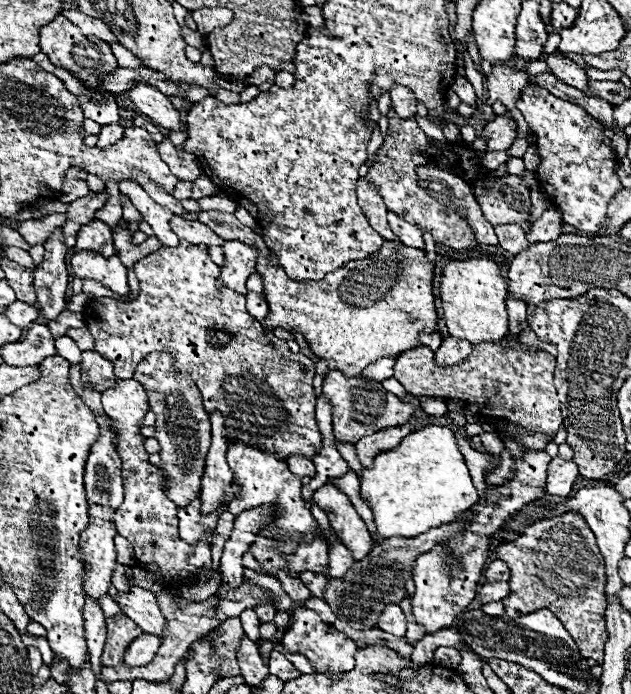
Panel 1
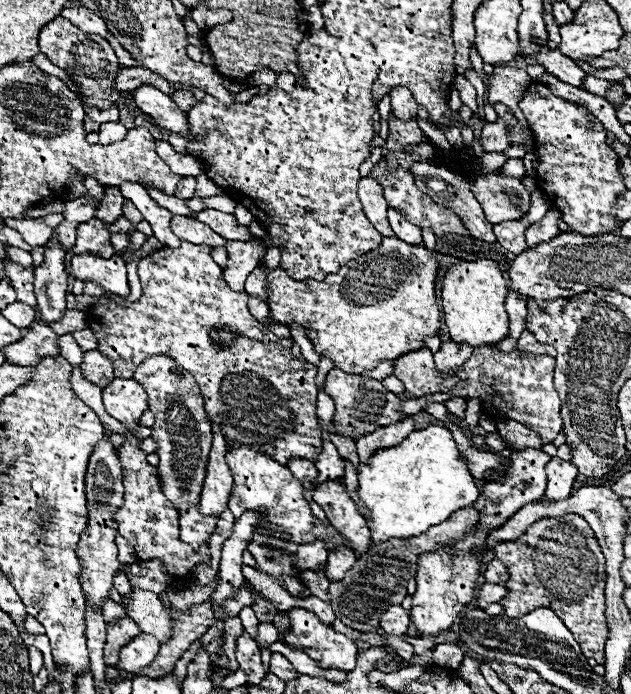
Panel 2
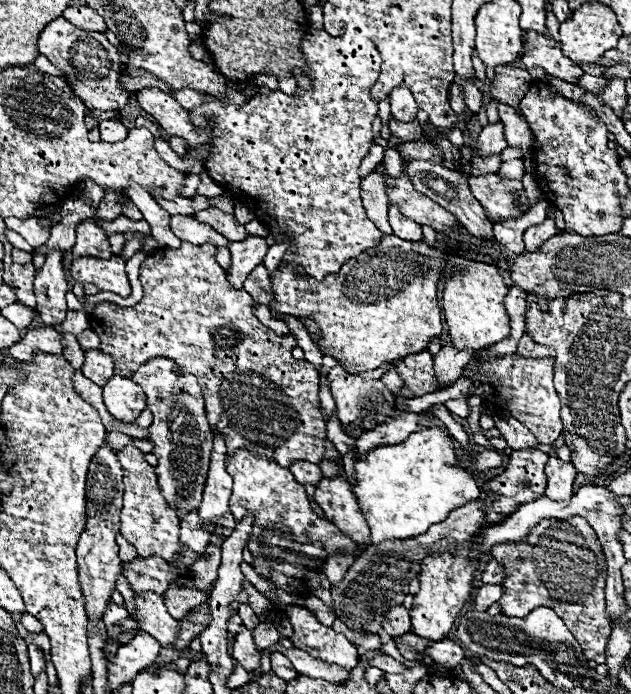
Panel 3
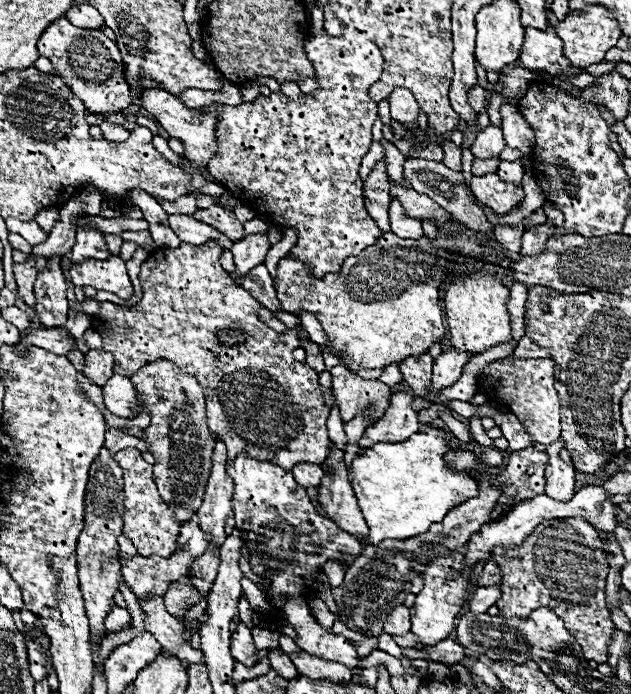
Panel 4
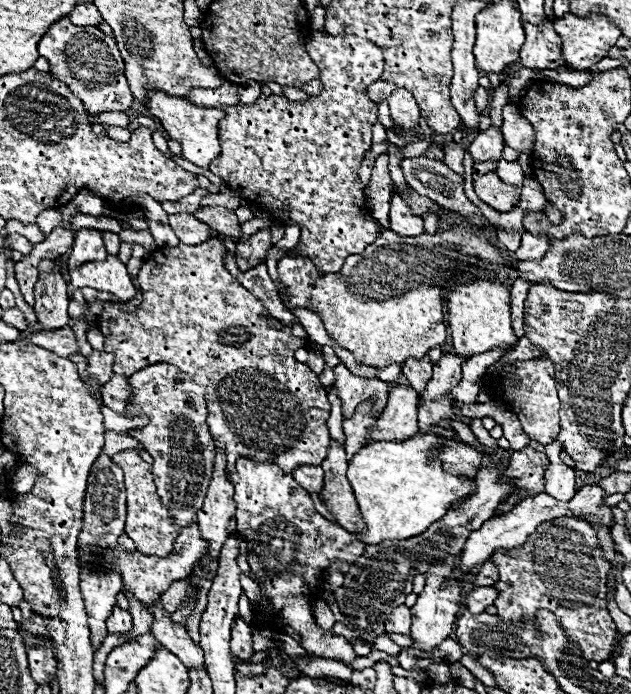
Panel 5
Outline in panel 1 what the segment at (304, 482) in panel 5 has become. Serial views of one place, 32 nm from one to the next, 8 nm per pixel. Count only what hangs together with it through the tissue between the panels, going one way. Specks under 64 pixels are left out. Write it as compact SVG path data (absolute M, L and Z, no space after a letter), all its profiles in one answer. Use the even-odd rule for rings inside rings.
M290 454L286 462L288 462L290 470L292 470L298 478L314 478L314 474L316 474L312 460L306 458L306 456L300 456L300 454L294 454L294 456L292 456L292 454Z

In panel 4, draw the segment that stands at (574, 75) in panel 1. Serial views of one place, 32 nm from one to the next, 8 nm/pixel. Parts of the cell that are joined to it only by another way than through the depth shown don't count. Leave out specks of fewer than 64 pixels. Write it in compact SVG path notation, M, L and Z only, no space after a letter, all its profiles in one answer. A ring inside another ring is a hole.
M528 28L520 60L524 68L540 68L554 76L578 76L582 74L580 68L574 68L570 60L562 56L562 40L548 28L548 30L536 30Z

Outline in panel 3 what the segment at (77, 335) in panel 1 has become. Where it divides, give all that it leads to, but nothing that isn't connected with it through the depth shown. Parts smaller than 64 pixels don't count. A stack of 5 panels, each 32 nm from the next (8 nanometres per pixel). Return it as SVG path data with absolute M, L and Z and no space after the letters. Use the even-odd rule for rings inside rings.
M84 330L82 334L76 336L76 340L80 342L82 350L92 350L92 348L98 348L98 344L100 344L98 336L96 336L92 330Z

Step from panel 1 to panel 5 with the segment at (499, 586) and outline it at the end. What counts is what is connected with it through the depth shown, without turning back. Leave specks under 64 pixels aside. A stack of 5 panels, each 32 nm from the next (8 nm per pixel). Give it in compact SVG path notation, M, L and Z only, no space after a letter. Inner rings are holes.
M490 586L490 588L474 588L464 598L464 602L472 614L482 614L488 606L494 604L496 598L498 598L498 590L494 586Z

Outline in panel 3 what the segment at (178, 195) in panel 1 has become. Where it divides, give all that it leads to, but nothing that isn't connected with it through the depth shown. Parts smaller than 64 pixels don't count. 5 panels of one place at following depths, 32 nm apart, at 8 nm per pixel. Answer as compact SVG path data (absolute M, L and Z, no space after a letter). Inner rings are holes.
M191 174L187 176L184 181L183 188L181 190L181 196L184 198L193 197L196 194L196 190L200 184L200 176L198 174Z

